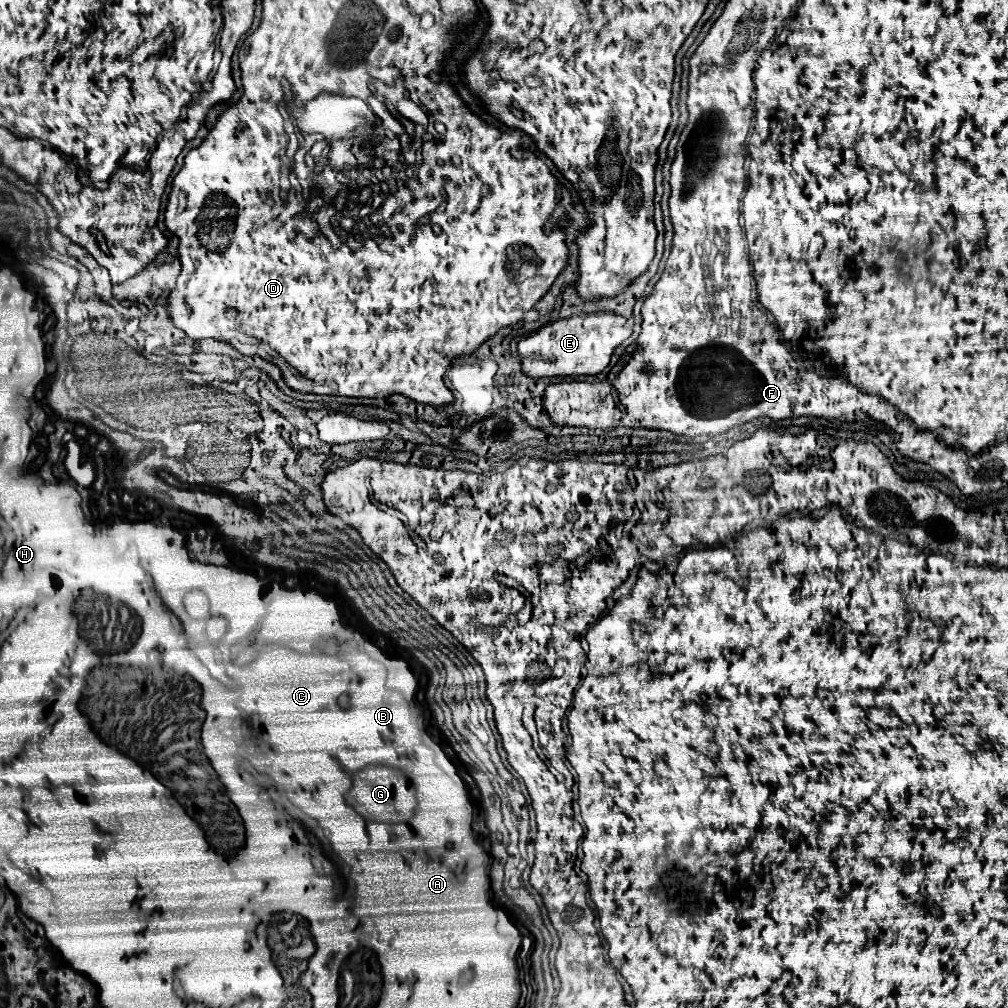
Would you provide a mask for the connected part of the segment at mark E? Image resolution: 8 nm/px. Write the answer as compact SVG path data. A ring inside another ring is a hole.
M580 313L568 319L558 319L518 341L522 369L532 379L598 375L608 367L614 349L630 335L630 321L616 313Z

